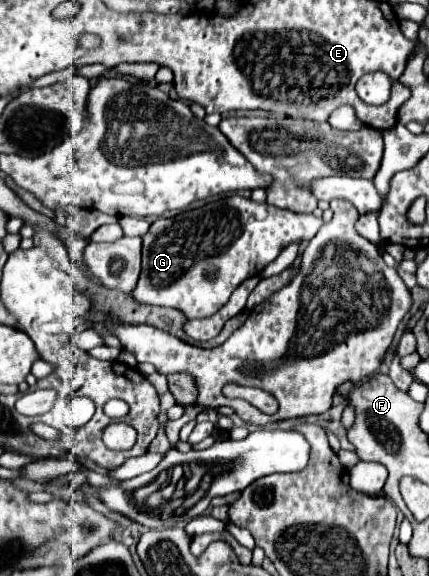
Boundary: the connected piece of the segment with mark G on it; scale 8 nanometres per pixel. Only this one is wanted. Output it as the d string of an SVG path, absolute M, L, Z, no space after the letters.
M238 194L168 220L154 220L142 236L142 274L132 296L142 304L176 308L188 320L208 318L228 302L236 286L260 274L284 246L314 238L322 222L314 214L288 214Z

